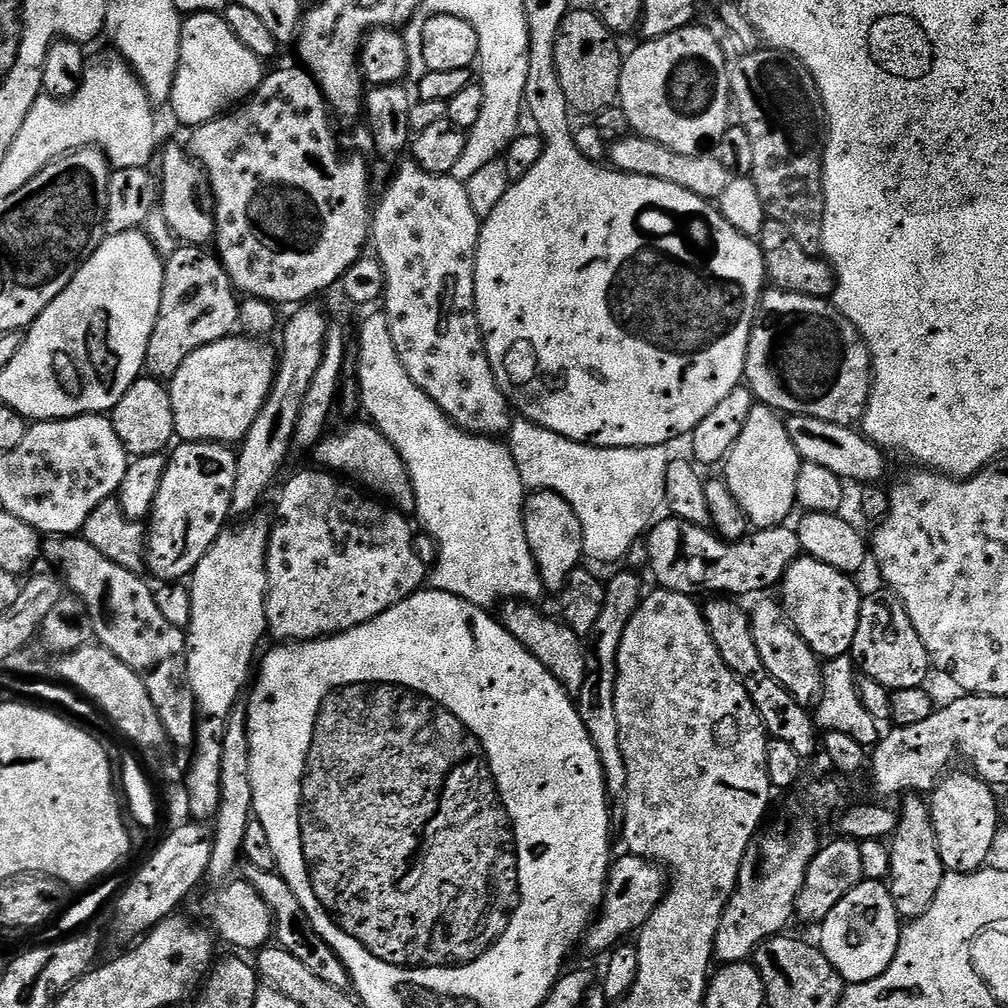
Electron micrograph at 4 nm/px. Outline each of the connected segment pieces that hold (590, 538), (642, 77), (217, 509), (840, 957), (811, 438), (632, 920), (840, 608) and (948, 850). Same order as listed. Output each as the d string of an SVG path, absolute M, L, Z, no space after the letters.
M523 418L513 419L506 433L506 443L514 458L514 466L518 466L518 474L525 489L553 492L570 502L582 526L584 556L587 559L597 560L600 564L623 561L634 540L643 537L657 519L656 511L665 507L666 470L670 459L669 449L665 445L649 448L595 448L592 444L574 442L562 434L554 434L554 430L546 430Z
M689 26L666 34L657 40L644 40L624 56L624 69L620 75L618 107L625 112L631 131L637 136L658 142L674 154L703 156L720 145L734 112L730 60L724 57L724 48L712 32Z
M180 442L171 452L152 504L150 527L147 529L146 568L160 582L180 582L191 577L206 550L214 546L218 534L224 531L230 520L236 477L237 453L227 444Z
M863 879L858 886L849 890L846 898L842 898L842 902L838 902L838 906L834 906L834 910L830 910L824 923L819 925L818 947L826 954L826 958L830 958L830 962L836 967L842 979L848 984L861 984L881 976L890 966L890 962L894 962L894 954L900 945L901 931L902 917L894 906L894 898L888 892L887 883Z
M788 416L786 423L790 442L794 442L801 461L826 466L826 470L834 470L834 474L845 481L857 480L860 486L876 486L881 483L880 479L888 468L884 461L885 453L855 427L822 422L809 416Z
M624 854L621 860L613 859L608 870L608 885L604 888L604 900L582 941L583 947L588 947L592 952L607 953L623 941L620 940L623 936L631 932L632 935L639 933L652 911L660 904L665 891L665 873L652 861L631 854Z
M801 555L800 559L790 566L790 570L786 570L784 579L779 585L778 592L781 592L779 595L782 597L784 610L788 613L788 621L821 658L846 656L851 653L854 634L858 634L858 618L862 599L862 592L856 589L856 584L852 580L855 579L847 572L834 570L834 566L826 566L826 562L818 562L813 556Z
M971 771L954 772L941 779L930 793L930 811L934 834L938 838L938 854L944 863L945 873L978 872L989 863L988 855L996 844L1000 812L996 809L996 796L992 793L995 791Z

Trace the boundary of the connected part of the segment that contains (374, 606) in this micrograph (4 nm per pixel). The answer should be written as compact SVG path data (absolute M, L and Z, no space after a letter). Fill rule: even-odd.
M327 470L315 471L300 472L297 476L289 478L288 485L280 492L280 505L276 508L276 516L280 521L275 521L272 524L272 535L268 538L268 597L266 598L266 618L268 619L268 632L271 635L276 635L277 637L275 639L280 642L318 640L325 636L334 636L337 632L345 632L351 628L357 628L359 624L370 622L378 614L390 610L398 602L405 600L407 596L412 596L416 592L421 591L423 584L420 583L423 580L425 583L426 580L424 560L416 553L416 544L412 541L412 528L408 525L409 517L405 513L396 511L395 507L389 506L379 499L369 498L359 487L345 482L339 475Z

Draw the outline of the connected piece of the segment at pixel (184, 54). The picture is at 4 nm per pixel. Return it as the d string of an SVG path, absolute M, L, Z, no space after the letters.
M198 12L189 15L180 25L180 57L178 70L174 74L170 109L172 108L173 114L182 123L188 124L189 129L225 115L233 106L251 96L260 87L266 75L266 68L260 65L259 58L240 41L239 34L223 20L224 18L214 12Z

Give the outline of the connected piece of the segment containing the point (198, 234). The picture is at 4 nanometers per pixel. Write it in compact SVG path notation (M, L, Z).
M172 144L159 157L160 172L158 171L158 187L160 199L158 201L159 215L164 215L168 228L177 236L177 241L188 246L208 246L213 243L216 234L216 209L212 202L212 191L208 189L208 180L204 177L204 170L192 159L191 155L183 147Z

